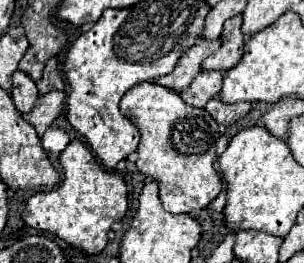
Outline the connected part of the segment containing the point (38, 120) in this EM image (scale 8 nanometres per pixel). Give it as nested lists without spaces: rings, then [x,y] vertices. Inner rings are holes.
[[[50,91],[38,99],[36,107],[30,113],[26,113],[24,119],[36,127],[38,135],[42,135],[64,109],[64,99],[64,91]]]

